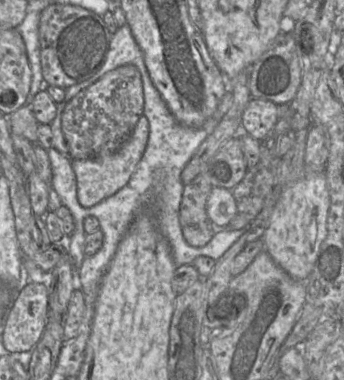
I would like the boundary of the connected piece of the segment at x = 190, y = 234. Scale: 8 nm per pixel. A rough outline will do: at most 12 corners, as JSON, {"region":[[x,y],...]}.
{"region":[[201,173],[183,187],[179,224],[192,247],[217,230],[206,214],[211,189]]}

